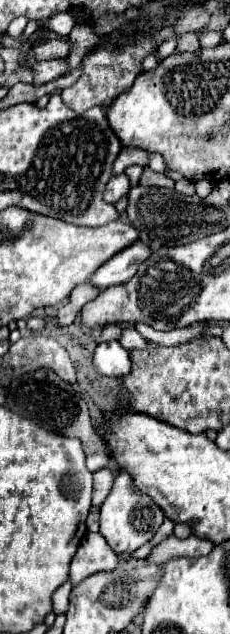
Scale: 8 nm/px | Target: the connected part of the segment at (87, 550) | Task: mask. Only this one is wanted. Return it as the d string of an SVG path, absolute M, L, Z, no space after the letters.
M87 533L85 541L79 545L73 561L71 561L71 585L75 587L85 577L111 571L119 563L119 555L113 555L111 547L105 543L101 533Z

